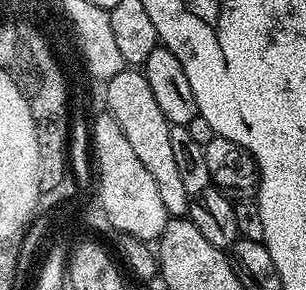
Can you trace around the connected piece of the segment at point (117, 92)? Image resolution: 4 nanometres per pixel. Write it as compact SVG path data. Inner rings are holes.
M124 67L123 71L113 74L108 82L106 111L115 119L117 126L121 126L121 134L129 141L133 154L145 165L145 170L153 178L157 190L161 194L161 203L165 206L168 217L183 218L187 216L187 207L191 204L191 196L185 190L182 179L177 171L173 155L173 146L169 134L173 125L167 121L165 114L157 107L153 89L143 77L142 71L134 67Z

